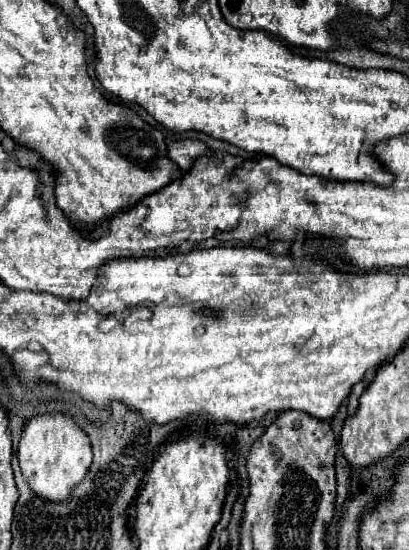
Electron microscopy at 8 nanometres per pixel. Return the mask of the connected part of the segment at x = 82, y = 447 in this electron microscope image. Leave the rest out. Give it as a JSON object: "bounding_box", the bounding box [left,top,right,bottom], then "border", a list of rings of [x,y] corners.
{"bounding_box":[20,412,92,502],"border":[[[64,412],[38,414],[28,420],[22,432],[20,464],[26,476],[24,480],[30,484],[34,492],[48,500],[60,502],[80,480],[84,480],[92,464],[92,444],[88,434],[76,424],[72,416]]]}

